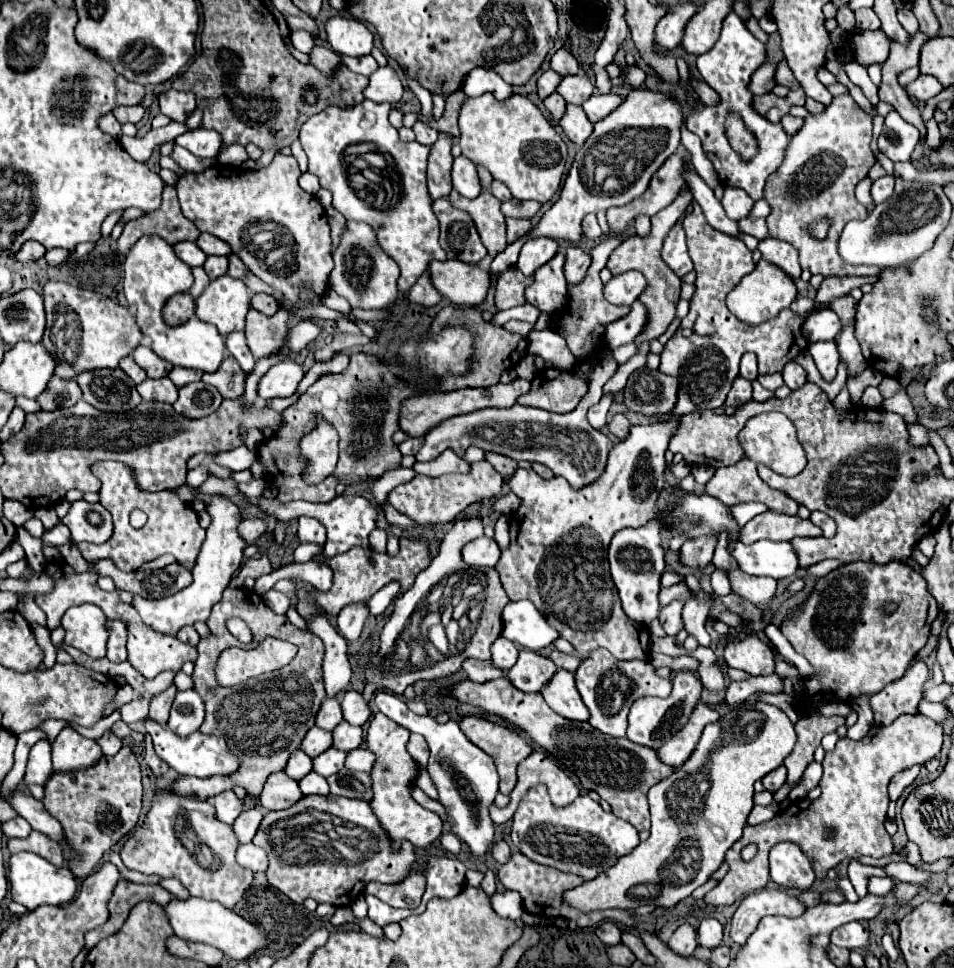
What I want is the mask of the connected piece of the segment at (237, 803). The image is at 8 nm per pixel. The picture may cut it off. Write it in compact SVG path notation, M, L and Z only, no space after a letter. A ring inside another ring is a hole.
M226 790L218 796L214 796L210 802L216 808L218 820L222 820L224 824L232 824L236 820L238 812L242 812L242 800L236 798L236 794L232 790Z

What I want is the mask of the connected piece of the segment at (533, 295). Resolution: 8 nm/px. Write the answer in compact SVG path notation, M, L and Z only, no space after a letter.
M558 252L558 256L550 260L550 264L544 264L534 274L534 284L528 288L526 298L542 312L554 314L566 304L568 284L564 282L562 266L564 266L564 254Z

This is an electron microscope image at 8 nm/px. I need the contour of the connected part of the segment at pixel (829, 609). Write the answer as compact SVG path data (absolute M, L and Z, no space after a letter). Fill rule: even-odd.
M890 560L890 564L850 562L818 578L810 596L788 614L780 630L794 650L810 662L814 674L820 674L818 680L832 680L834 684L824 686L824 692L812 696L808 692L800 694L802 716L796 722L798 742L794 752L784 760L788 784L800 780L804 768L814 760L814 750L820 746L822 736L846 722L844 716L826 718L818 714L816 706L824 700L872 696L888 682L900 678L914 654L924 648L930 636L930 624L938 612L938 602L928 592L926 580L906 560ZM890 602L896 602L894 612L884 610Z

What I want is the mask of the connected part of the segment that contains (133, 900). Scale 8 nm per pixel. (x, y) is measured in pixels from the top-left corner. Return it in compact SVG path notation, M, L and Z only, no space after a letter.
M120 880L116 890L114 890L114 896L110 900L110 920L106 924L102 924L100 928L86 934L86 948L90 950L90 948L96 946L98 940L108 938L110 934L116 934L122 928L122 924L126 922L128 912L138 902L150 900L150 902L164 906L164 904L168 904L170 898L174 898L174 896L170 896L162 886L144 886L144 884Z

